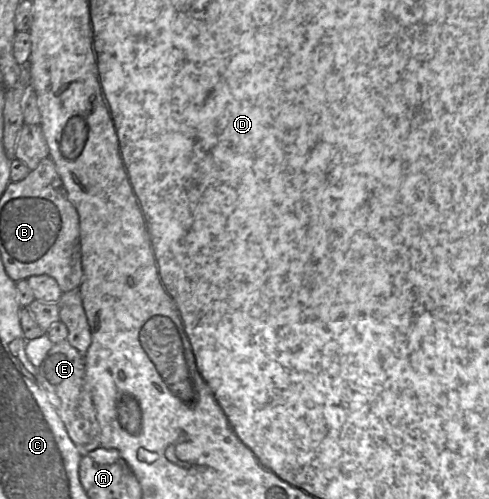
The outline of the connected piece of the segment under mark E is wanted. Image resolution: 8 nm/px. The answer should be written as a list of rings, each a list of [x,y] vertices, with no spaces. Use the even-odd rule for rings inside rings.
[[[65,340],[54,344],[38,368],[40,382],[57,410],[67,434],[83,457],[100,447],[100,427],[85,372],[85,356]]]

